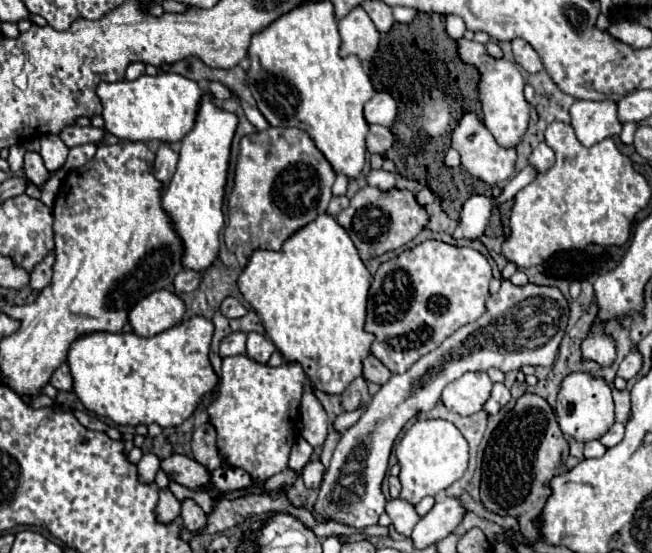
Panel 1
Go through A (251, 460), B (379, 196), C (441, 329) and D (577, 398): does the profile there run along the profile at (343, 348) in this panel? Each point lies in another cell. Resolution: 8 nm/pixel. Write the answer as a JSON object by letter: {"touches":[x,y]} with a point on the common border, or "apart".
{"A":{"touches":[301,368]},"B":{"touches":[350,238]},"C":{"touches":[365,316]},"D":"apart"}

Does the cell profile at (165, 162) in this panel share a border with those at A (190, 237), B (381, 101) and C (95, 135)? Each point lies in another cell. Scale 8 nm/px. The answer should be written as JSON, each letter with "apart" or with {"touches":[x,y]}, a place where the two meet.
{"A":{"touches":[175,169]},"B":"apart","C":"apart"}

